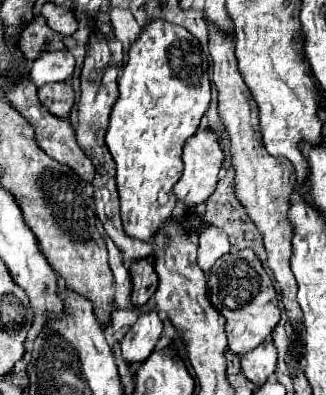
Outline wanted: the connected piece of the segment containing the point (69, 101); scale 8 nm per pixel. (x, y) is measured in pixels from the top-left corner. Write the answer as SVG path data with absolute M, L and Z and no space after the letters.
M53 83L53 85L43 85L39 87L37 91L39 95L39 101L41 105L53 113L55 117L61 117L61 119L67 119L69 113L71 113L71 107L73 107L73 89L67 85L67 83Z

